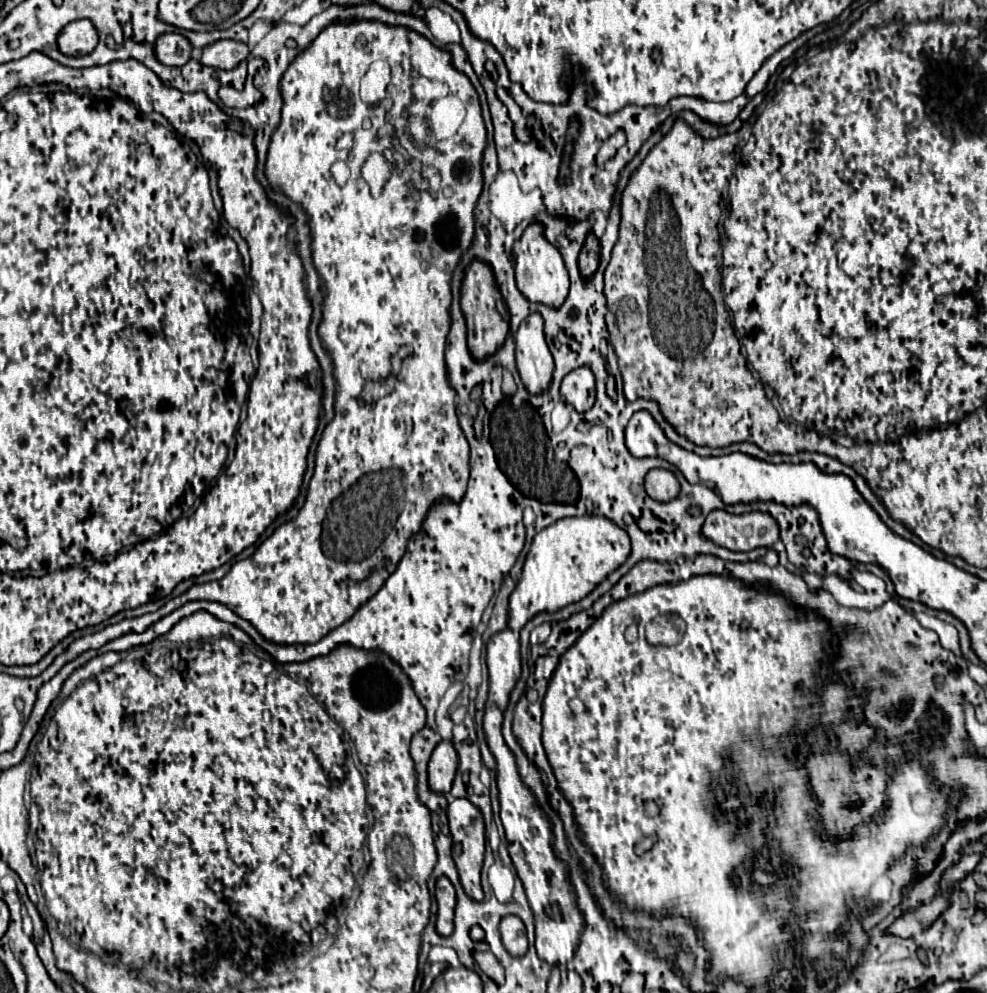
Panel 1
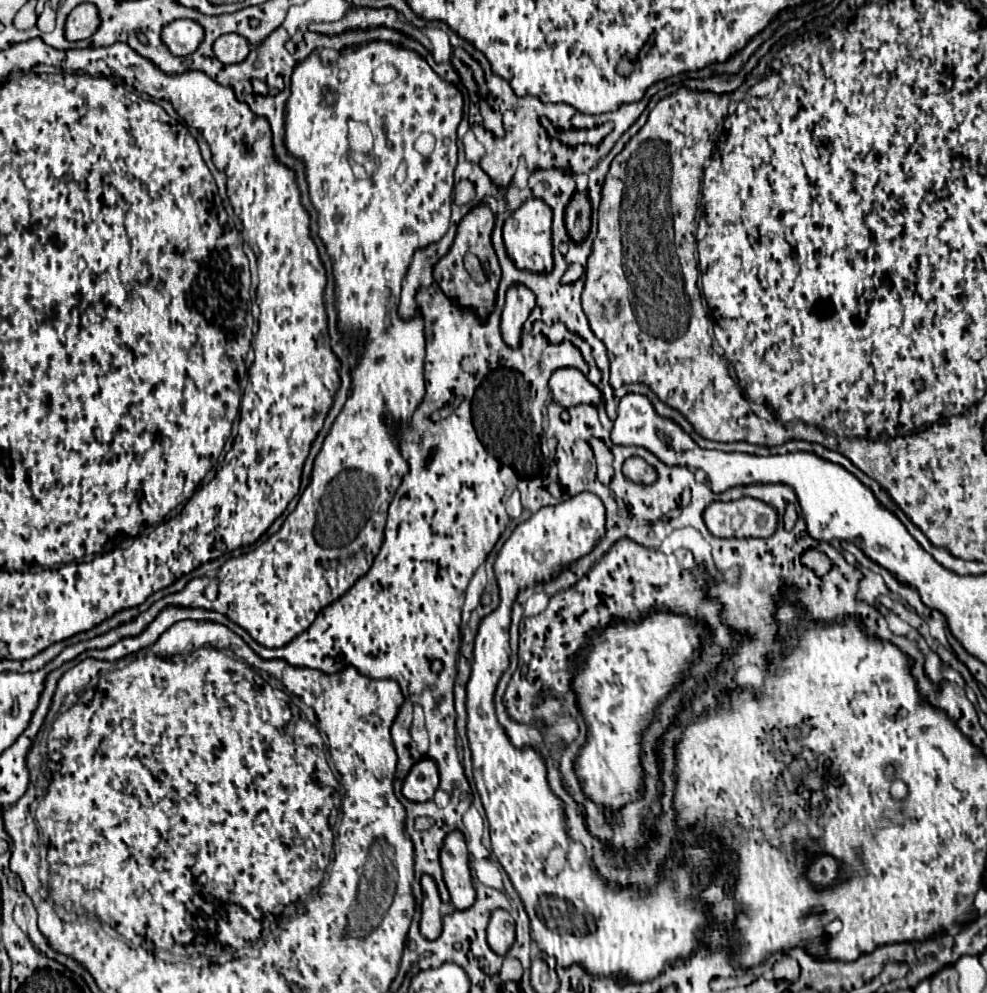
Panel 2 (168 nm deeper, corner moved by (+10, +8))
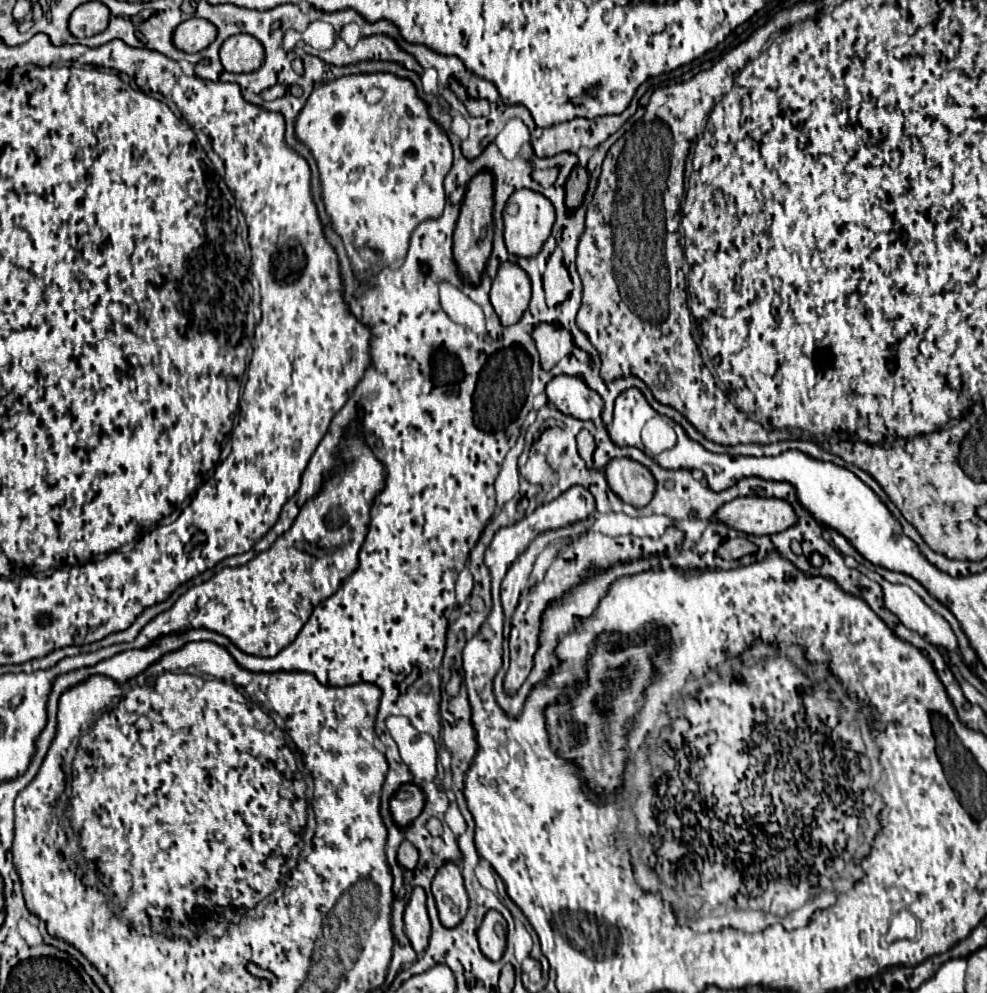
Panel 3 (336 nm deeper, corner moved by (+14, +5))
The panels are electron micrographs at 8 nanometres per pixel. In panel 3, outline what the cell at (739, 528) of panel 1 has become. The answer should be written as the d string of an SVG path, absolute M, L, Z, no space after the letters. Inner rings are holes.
M736 498L724 504L716 518L726 526L746 532L746 534L776 534L794 524L798 524L798 516L788 500L782 498Z

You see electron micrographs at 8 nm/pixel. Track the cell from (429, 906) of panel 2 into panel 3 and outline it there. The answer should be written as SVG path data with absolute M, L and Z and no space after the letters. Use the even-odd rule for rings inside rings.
M414 888L412 896L406 904L404 932L406 932L414 952L420 958L422 952L426 950L428 936L430 936L430 918L428 918L428 912L426 912L426 894L424 894L422 888Z

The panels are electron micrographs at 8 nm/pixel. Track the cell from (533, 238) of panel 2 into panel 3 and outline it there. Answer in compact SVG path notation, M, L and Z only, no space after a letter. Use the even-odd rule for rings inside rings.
M522 188L516 190L504 208L504 240L506 240L506 248L510 254L518 254L518 256L534 256L540 252L542 244L546 242L546 238L550 236L554 224L554 206L550 204L550 200L546 196L542 196L540 192Z

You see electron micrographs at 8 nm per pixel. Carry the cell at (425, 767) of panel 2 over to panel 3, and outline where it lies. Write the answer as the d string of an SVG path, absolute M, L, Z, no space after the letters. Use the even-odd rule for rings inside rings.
M412 784L412 792L410 792L410 798L406 800L398 800L398 798L392 798L390 800L390 812L392 812L392 820L398 828L408 828L422 812L424 808L424 796L420 792L418 786Z

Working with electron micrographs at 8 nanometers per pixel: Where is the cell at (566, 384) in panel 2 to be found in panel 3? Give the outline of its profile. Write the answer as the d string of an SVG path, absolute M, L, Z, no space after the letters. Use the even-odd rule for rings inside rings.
M554 376L548 384L546 384L546 396L548 400L566 416L578 418L578 420L596 420L604 408L604 402L600 398L598 392L594 392L592 388L586 386L586 382L578 376Z

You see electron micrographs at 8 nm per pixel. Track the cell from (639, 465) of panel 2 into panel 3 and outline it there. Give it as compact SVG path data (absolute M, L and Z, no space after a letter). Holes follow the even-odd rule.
M616 458L608 462L604 474L612 492L626 504L642 508L654 496L656 488L654 476L646 466L632 458Z

